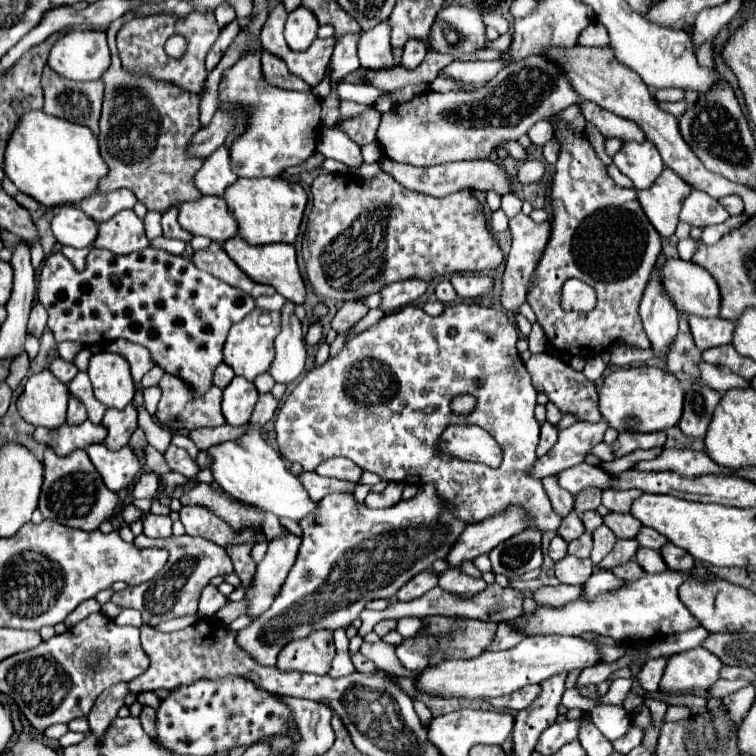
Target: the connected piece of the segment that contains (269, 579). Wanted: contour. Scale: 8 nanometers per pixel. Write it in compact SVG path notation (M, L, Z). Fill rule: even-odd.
M286 534L268 544L268 552L264 560L258 564L254 584L246 588L244 594L244 600L248 602L246 616L256 618L270 608L296 560L298 546L300 538L294 534Z

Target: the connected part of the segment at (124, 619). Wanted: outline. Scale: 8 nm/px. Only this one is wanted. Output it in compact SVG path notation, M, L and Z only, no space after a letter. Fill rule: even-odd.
M122 610L116 620L114 620L118 626L142 626L142 618L140 618L140 612L138 610Z

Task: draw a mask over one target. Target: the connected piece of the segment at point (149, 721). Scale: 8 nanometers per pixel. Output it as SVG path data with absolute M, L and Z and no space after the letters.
M144 706L142 714L140 714L140 720L142 720L142 728L144 728L152 738L156 738L156 710L150 708L150 706Z

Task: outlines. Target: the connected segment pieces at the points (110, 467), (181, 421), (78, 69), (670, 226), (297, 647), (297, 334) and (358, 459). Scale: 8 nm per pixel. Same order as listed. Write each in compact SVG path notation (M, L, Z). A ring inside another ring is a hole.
M90 444L86 452L100 472L106 488L112 492L130 486L140 472L138 456L128 446L120 450L110 450L104 444Z
M164 374L160 380L160 388L162 388L162 398L160 398L156 416L162 418L162 426L170 428L172 432L178 432L180 428L194 430L202 426L222 426L226 422L220 410L222 390L218 390L216 386L210 386L204 396L194 396L194 390L180 376Z
M70 30L52 48L50 68L76 82L100 80L110 66L106 34L100 30Z
M664 168L664 172L648 190L638 192L638 200L642 204L644 214L662 238L674 234L682 202L692 190L694 188L674 170Z
M314 632L306 640L294 640L278 654L278 670L298 670L308 674L326 676L336 656L332 632Z
M284 302L280 310L282 318L282 330L276 336L276 358L270 366L270 374L276 382L290 384L302 370L306 362L306 348L304 348L304 334L302 324L294 314L296 304Z
M474 302L446 306L440 316L430 316L418 306L406 306L400 312L386 314L380 322L354 336L338 356L326 360L320 368L312 368L294 388L276 416L278 448L288 462L300 462L304 470L314 470L328 458L344 456L362 470L374 472L388 482L416 486L434 484L438 498L446 500L450 512L468 526L506 512L510 506L520 506L530 520L528 530L556 530L562 518L554 512L542 482L530 476L530 468L536 462L534 450L538 446L540 426L534 418L536 390L518 356L516 342L518 330L504 312ZM476 378L484 382L482 388L476 388ZM462 394L476 398L476 406L468 416L458 416L450 408L452 400ZM456 422L480 424L492 434L504 452L500 468L493 469L440 453L438 438L442 430Z

